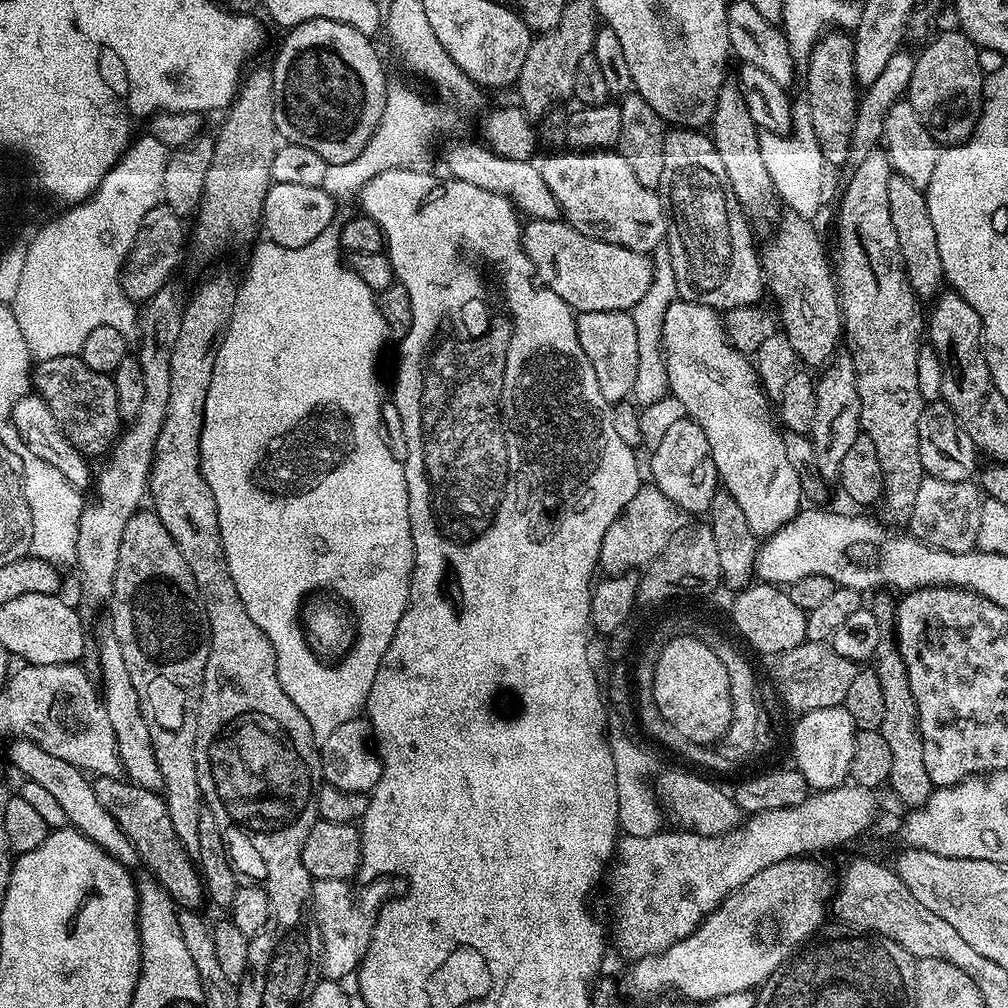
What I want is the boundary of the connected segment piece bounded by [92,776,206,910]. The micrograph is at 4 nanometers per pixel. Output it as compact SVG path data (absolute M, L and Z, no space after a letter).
M115 776L95 777L92 789L94 794L98 794L98 802L110 810L126 838L130 838L139 863L144 863L152 871L149 872L151 879L159 881L181 909L203 909L203 904L206 904L204 880L200 877L197 861L182 846L178 834L174 834L174 822L170 822L170 810L163 795L151 788L120 782Z

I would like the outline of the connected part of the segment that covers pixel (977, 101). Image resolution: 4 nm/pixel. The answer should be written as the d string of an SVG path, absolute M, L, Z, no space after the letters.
M962 30L933 35L919 49L914 74L910 74L907 103L918 110L918 118L928 127L937 145L963 144L972 137L980 117L986 75L979 65L981 49Z

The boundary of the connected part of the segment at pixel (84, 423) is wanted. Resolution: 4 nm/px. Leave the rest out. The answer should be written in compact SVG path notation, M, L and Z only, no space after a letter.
M79 355L59 356L49 360L39 361L34 368L34 388L40 397L50 406L50 410L58 418L70 442L85 458L100 456L109 451L116 443L121 431L122 421L118 410L118 390L114 390L111 375L98 370L90 370L86 362Z

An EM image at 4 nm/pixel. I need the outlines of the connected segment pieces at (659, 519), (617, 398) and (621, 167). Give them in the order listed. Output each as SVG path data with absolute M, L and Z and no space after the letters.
M641 486L638 494L630 498L622 514L610 522L602 538L599 571L604 571L608 576L619 576L629 570L643 569L654 558L658 558L662 550L666 550L666 542L670 542L678 527L676 516L676 505L670 502L670 498L666 498L666 494L662 494L662 490L654 486Z
M631 311L582 312L576 316L576 329L578 342L582 342L590 366L594 366L594 378L598 378L602 398L612 406L627 401L633 395L638 369L638 335Z
M556 150L538 167L546 186L550 186L550 194L558 198L560 215L574 230L587 236L598 238L602 242L610 242L618 246L626 246L626 250L652 254L655 247L665 243L670 223L666 205L653 189L642 186L634 170L630 170L630 162L616 150Z

